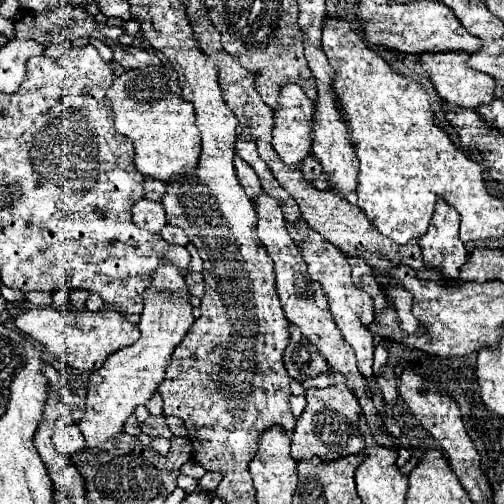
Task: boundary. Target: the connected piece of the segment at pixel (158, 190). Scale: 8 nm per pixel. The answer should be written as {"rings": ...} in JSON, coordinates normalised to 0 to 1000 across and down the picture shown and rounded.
{"rings":[[[290,353],[286,381],[290,381],[290,393],[294,393],[294,397],[317,401],[317,397],[321,397],[321,389],[325,389],[325,381],[329,381],[329,361],[310,357],[310,353]]]}

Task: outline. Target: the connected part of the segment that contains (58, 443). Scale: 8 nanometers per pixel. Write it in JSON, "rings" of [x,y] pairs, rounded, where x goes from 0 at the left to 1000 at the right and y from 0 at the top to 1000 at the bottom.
{"rings":[[[151,841],[115,849],[111,861],[103,865],[103,873],[107,873],[111,893],[123,901],[147,901],[167,889],[167,869],[159,865],[159,853],[151,849]]]}

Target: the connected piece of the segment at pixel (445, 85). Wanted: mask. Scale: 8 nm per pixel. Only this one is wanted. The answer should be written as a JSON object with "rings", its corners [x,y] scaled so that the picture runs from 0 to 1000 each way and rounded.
{"rings":[[[905,99],[905,103],[841,103],[833,111],[833,123],[841,127],[853,159],[861,163],[861,175],[869,190],[893,206],[921,210],[921,214],[948,214],[952,206],[972,206],[980,198],[980,175],[984,159],[960,143],[937,139],[929,131],[933,107]]]}

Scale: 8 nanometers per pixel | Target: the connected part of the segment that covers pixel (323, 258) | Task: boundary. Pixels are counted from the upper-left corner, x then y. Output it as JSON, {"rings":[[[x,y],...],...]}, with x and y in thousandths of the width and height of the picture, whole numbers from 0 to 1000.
{"rings":[[[472,274],[468,286],[464,286],[464,294],[468,294],[468,306],[472,306],[484,321],[492,321],[492,325],[504,333],[504,341],[512,345],[516,365],[520,365],[520,377],[524,377],[532,389],[540,389],[540,393],[552,397],[552,405],[556,405],[556,413],[560,413],[560,421],[563,421],[563,437],[567,437],[567,444],[571,444],[571,460],[575,460],[575,468],[587,476],[587,484],[595,488],[599,508],[603,508],[607,524],[611,524],[611,544],[615,544],[615,552],[639,563],[639,571],[643,571],[643,579],[647,579],[647,587],[651,587],[651,599],[655,599],[655,619],[659,619],[659,627],[663,627],[663,635],[667,635],[667,643],[671,643],[679,667],[687,671],[687,679],[690,679],[690,683],[702,690],[702,698],[706,698],[714,742],[738,754],[742,667],[738,667],[738,659],[726,651],[726,647],[742,635],[742,607],[738,607],[734,583],[726,583],[726,579],[718,579],[714,571],[702,567],[690,512],[687,512],[659,480],[643,476],[627,456],[619,456],[619,452],[607,444],[607,437],[599,433],[599,425],[595,425],[595,417],[591,417],[587,397],[552,365],[552,357],[544,353],[544,345],[536,341],[536,333],[524,325],[524,317],[516,317],[508,282],[504,282],[500,274]]]}

